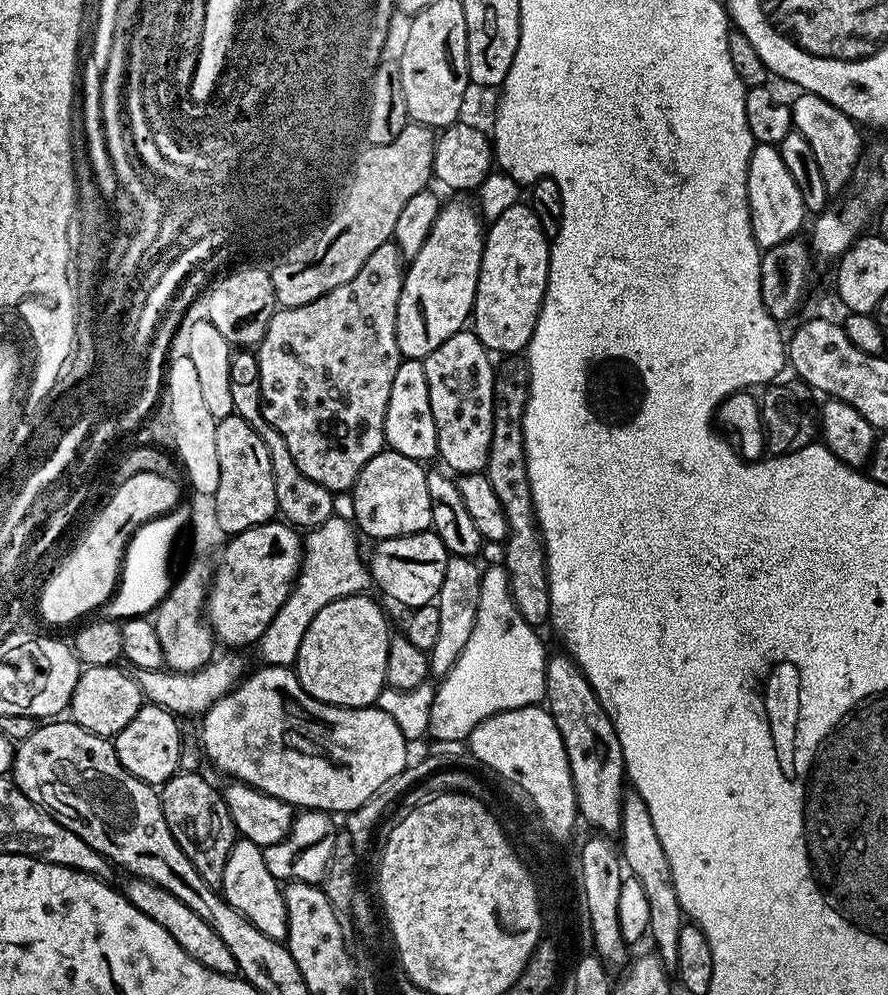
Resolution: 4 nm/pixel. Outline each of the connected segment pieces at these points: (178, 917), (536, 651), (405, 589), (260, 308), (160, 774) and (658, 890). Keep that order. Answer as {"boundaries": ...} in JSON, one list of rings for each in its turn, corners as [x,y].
{"boundaries":[[[[132,878],[129,881],[126,887],[128,901],[146,914],[146,918],[158,922],[158,926],[162,926],[162,930],[166,930],[166,934],[170,934],[170,938],[174,938],[174,942],[178,942],[178,946],[190,954],[190,958],[194,958],[203,968],[220,972],[223,976],[232,976],[237,971],[234,954],[230,954],[226,942],[222,942],[222,938],[218,938],[218,934],[214,934],[214,930],[210,930],[210,926],[206,926],[206,922],[202,922],[202,918],[198,918],[190,906],[186,906],[186,902],[178,902],[174,894],[162,890],[162,886],[152,884],[149,880]]],[[[503,565],[485,567],[480,577],[474,631],[458,661],[435,689],[427,735],[440,742],[461,743],[495,713],[539,705],[544,700],[548,654],[536,632],[513,602]]],[[[429,530],[395,536],[379,541],[375,547],[371,560],[368,560],[368,569],[376,588],[378,586],[388,597],[410,610],[435,601],[450,555],[435,532]]],[[[267,267],[265,269],[240,268],[237,272],[230,273],[229,276],[223,276],[221,275],[207,289],[208,312],[206,312],[206,319],[214,326],[218,326],[218,334],[222,334],[222,338],[226,338],[233,346],[259,345],[262,324],[261,321],[252,319],[256,315],[267,318],[278,308],[276,288],[272,285],[271,271]]],[[[147,702],[141,704],[138,714],[114,738],[116,753],[122,766],[134,778],[153,786],[162,786],[181,771],[181,721],[164,708]]],[[[628,790],[624,793],[618,833],[618,851],[627,875],[638,878],[638,882],[642,882],[642,890],[646,893],[646,902],[650,902],[648,931],[650,940],[656,943],[655,955],[659,956],[665,968],[675,969],[678,962],[678,934],[680,927],[686,923],[686,917],[683,910],[680,909],[678,894],[674,890],[672,871],[670,862],[666,858],[666,850],[662,850],[662,842],[658,842],[658,830],[654,830],[654,818],[650,818],[650,810],[646,806],[642,794],[635,790]]]]}

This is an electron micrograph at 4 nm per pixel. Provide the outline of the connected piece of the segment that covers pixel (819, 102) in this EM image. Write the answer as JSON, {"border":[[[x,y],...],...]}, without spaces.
{"border":[[[801,91],[799,95],[790,104],[793,129],[800,132],[806,142],[810,142],[810,150],[814,150],[814,159],[818,162],[818,170],[822,170],[822,182],[826,182],[829,193],[836,194],[851,182],[852,175],[856,172],[856,163],[860,160],[861,129],[856,121],[821,96],[805,91]]]}

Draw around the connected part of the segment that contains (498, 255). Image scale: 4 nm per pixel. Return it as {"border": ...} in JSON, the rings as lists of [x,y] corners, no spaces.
{"border":[[[521,202],[510,206],[510,210],[502,210],[502,214],[498,214],[498,218],[487,225],[480,263],[480,281],[476,283],[476,301],[470,320],[473,325],[476,323],[476,337],[484,343],[489,353],[520,354],[532,341],[548,285],[549,247],[550,240],[542,230],[542,222],[538,222],[538,214],[534,214],[527,203]]]}

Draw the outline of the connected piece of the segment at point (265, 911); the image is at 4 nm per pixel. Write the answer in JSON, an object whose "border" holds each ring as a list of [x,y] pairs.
{"border":[[[240,838],[230,850],[226,858],[222,895],[226,903],[234,906],[234,910],[238,910],[238,914],[245,916],[254,926],[258,926],[258,930],[262,930],[266,938],[287,941],[288,911],[284,902],[282,884],[274,878],[274,874],[270,874],[270,870],[266,870],[264,849],[254,842]]]}

